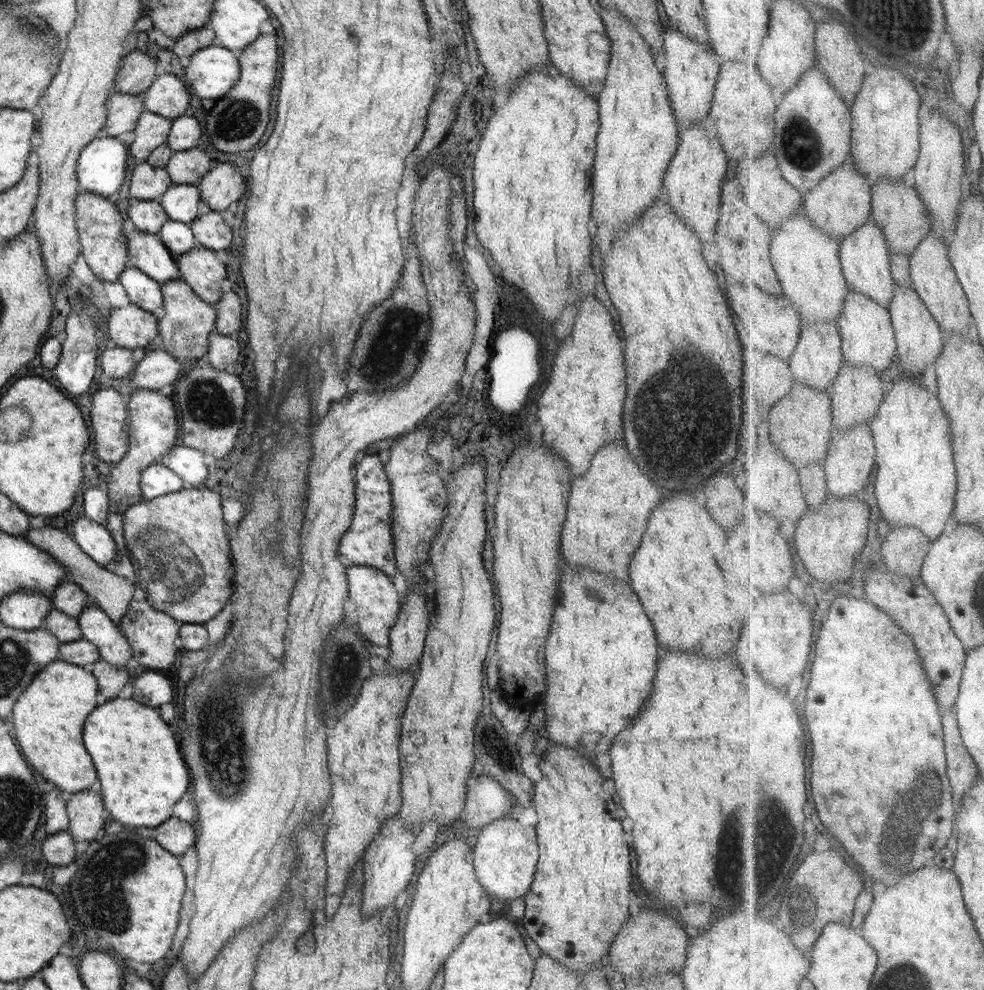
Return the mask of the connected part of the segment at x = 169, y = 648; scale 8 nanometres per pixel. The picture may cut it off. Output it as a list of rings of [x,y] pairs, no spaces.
[[[146,598],[143,600],[132,599],[117,627],[122,632],[122,636],[129,640],[132,656],[138,660],[140,667],[170,668],[176,662],[180,652],[176,646],[179,623],[162,610],[156,610]]]

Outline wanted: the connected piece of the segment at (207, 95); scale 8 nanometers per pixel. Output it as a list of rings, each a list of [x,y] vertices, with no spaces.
[[[218,44],[198,50],[185,61],[184,78],[187,88],[203,100],[215,102],[226,96],[240,78],[240,63],[231,50]]]

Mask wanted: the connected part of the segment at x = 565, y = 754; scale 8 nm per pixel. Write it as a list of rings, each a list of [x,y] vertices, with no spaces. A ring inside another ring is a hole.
[[[551,742],[538,762],[538,769],[542,779],[535,783],[532,803],[539,818],[535,826],[539,859],[534,881],[523,896],[523,930],[540,947],[541,953],[560,961],[566,969],[594,969],[609,956],[614,935],[629,917],[627,908],[632,896],[632,854],[631,845],[624,840],[626,832],[622,829],[622,812],[618,814],[618,804],[604,789],[602,784],[607,779],[600,774],[599,768],[593,760],[581,756],[574,748]]]

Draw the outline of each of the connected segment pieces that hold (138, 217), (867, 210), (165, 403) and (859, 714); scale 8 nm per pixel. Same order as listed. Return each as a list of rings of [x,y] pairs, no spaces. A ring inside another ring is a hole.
[[[135,200],[128,206],[128,218],[136,230],[148,234],[157,234],[169,219],[159,201]]]
[[[845,164],[834,173],[822,179],[820,185],[806,196],[803,204],[806,213],[816,225],[822,227],[828,235],[846,240],[873,218],[874,187],[870,177],[856,165]]]
[[[138,388],[134,394],[127,396],[129,448],[120,462],[112,466],[110,470],[110,480],[104,484],[109,496],[109,511],[105,527],[112,534],[116,542],[116,549],[123,551],[127,548],[126,537],[123,535],[123,516],[129,506],[142,501],[142,491],[140,488],[140,478],[142,471],[151,464],[160,464],[162,458],[166,456],[178,443],[178,420],[174,402],[170,400],[170,395],[164,396],[162,392],[154,392],[148,388]]]
[[[852,595],[836,598],[836,602],[829,609],[828,619],[822,624],[822,640],[818,640],[816,648],[818,648],[816,652],[818,656],[815,658],[816,664],[811,668],[810,696],[806,702],[806,716],[808,716],[808,726],[812,730],[812,740],[814,740],[814,760],[812,760],[814,774],[811,779],[811,791],[818,804],[817,810],[822,818],[822,824],[843,844],[849,855],[861,864],[864,872],[874,878],[884,878],[880,889],[895,886],[905,876],[913,874],[916,870],[934,867],[936,865],[934,858],[946,846],[954,845],[957,834],[959,807],[954,798],[954,785],[949,776],[949,756],[942,706],[936,697],[934,685],[928,677],[928,671],[924,667],[923,658],[920,657],[914,638],[906,633],[902,625],[898,625],[894,617],[868,598],[861,599]]]

